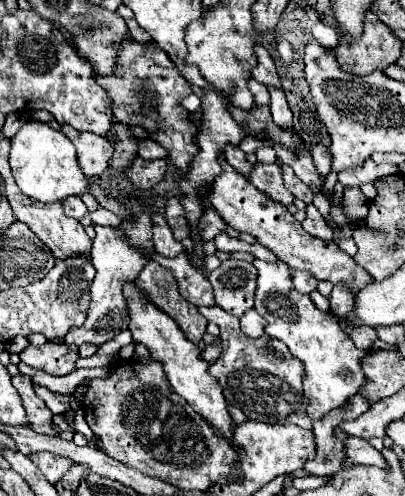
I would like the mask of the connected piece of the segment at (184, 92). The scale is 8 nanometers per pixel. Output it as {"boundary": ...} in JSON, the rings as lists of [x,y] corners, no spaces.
{"boundary":[[[126,40],[118,48],[118,64],[112,76],[94,76],[94,80],[108,92],[112,100],[112,112],[116,120],[126,124],[144,126],[152,132],[152,138],[170,152],[170,162],[182,172],[188,168],[188,162],[196,156],[194,132],[196,124],[188,120],[188,112],[180,108],[180,100],[192,92],[190,84],[176,72],[176,64],[168,54],[156,44],[138,44]]]}

